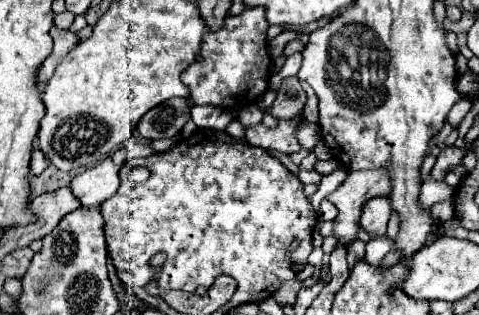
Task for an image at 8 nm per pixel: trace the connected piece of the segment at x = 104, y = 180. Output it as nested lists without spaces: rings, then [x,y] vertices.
[[[128,143],[126,147],[106,157],[96,167],[76,175],[70,187],[84,207],[100,207],[102,201],[110,199],[114,191],[118,191],[118,185],[120,185],[118,175],[124,163],[132,157],[148,157],[154,153],[156,151],[150,147],[150,143]]]

